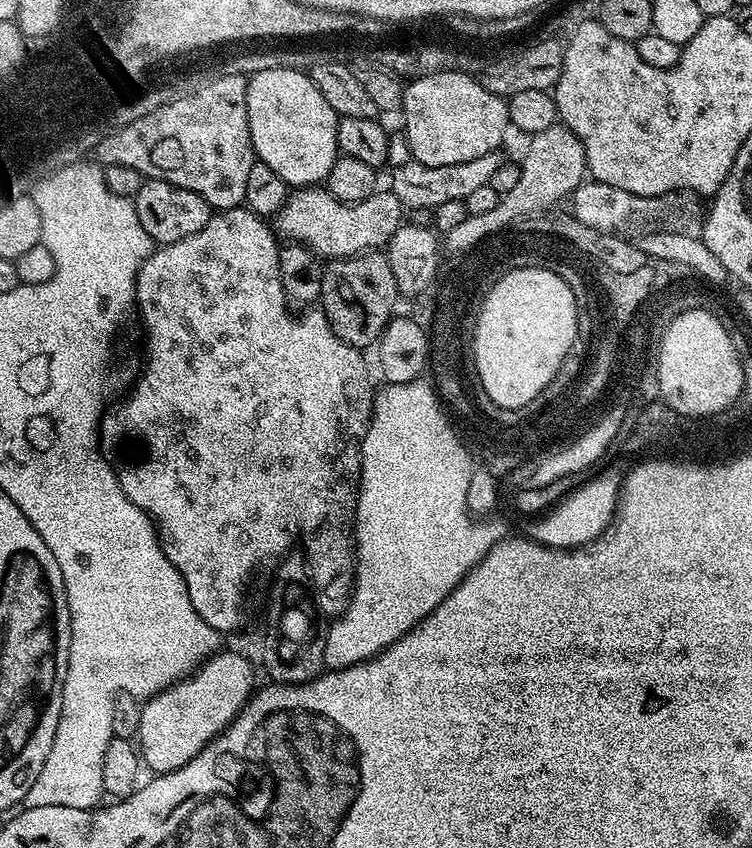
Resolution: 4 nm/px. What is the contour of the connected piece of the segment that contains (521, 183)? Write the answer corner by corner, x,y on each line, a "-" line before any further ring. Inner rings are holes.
551,124
546,130
533,133
530,146
521,155
518,183
512,190
504,192
498,208
508,206
506,223
510,227
517,220
524,220
553,209
558,200
569,197
586,176
585,148
581,140
564,124

